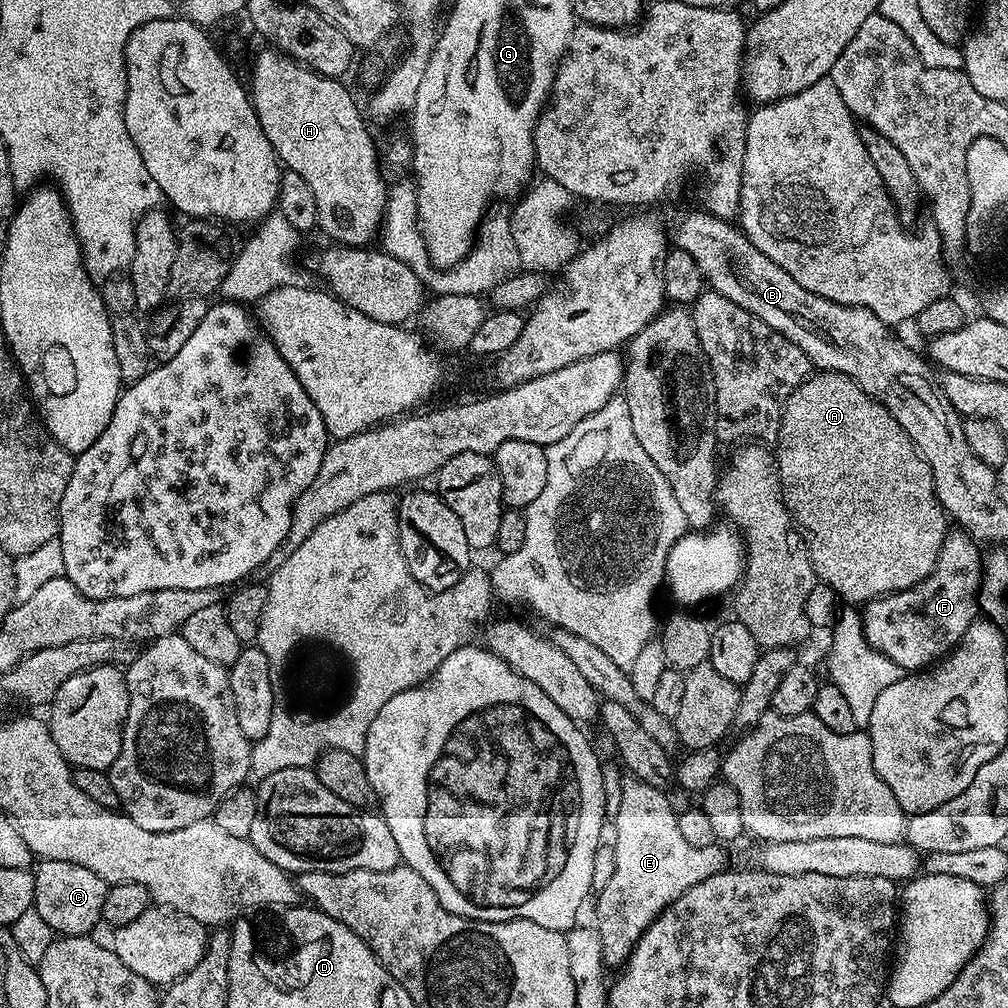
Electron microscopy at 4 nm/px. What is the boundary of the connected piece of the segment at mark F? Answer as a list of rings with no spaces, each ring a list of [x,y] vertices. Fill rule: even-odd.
[[[963,530],[949,531],[944,540],[942,550],[938,554],[938,562],[934,570],[922,582],[910,586],[901,592],[891,592],[888,596],[880,596],[877,600],[869,600],[862,608],[864,633],[874,646],[890,662],[898,662],[905,670],[924,670],[944,659],[960,640],[968,633],[968,628],[978,616],[978,593],[980,591],[980,573],[982,571],[981,545]]]

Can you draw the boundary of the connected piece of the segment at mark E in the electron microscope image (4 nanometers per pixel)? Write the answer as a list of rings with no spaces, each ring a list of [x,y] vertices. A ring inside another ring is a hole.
[[[635,778],[625,779],[622,790],[622,806],[614,817],[616,824],[616,840],[611,841],[614,850],[614,874],[610,882],[602,886],[595,893],[596,896],[596,920],[594,927],[601,936],[601,952],[605,965],[623,966],[628,962],[628,955],[634,950],[638,938],[649,926],[660,917],[665,910],[690,886],[698,886],[706,878],[725,871],[728,856],[723,852],[719,843],[710,846],[690,846],[682,833],[678,831],[678,812],[672,809],[668,801],[669,793],[663,788],[646,786],[646,782]]]

